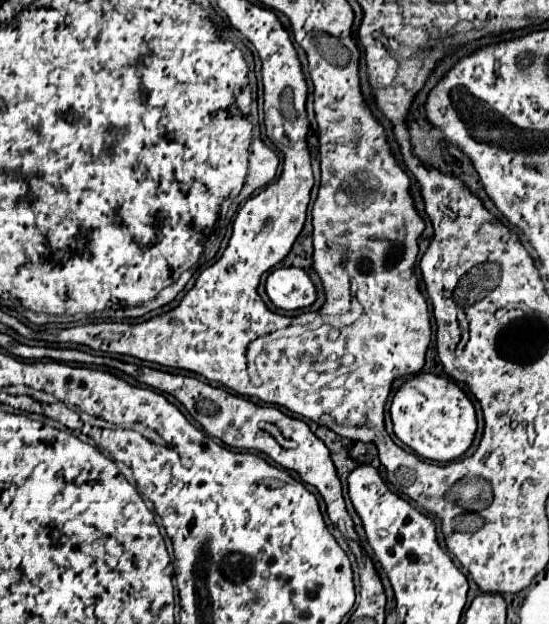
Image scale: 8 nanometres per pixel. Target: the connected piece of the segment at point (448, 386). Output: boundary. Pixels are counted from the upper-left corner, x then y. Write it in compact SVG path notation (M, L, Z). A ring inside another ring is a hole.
M421 373L409 379L393 397L391 419L395 435L411 447L419 457L449 463L459 459L471 445L477 433L475 407L465 391L447 377Z

